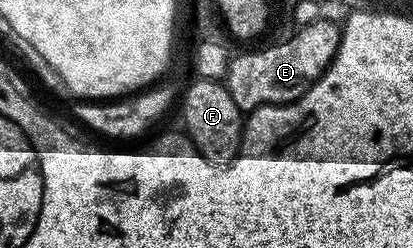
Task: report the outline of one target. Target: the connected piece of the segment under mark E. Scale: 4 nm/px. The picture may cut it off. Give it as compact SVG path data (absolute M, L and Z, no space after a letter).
M322 17L296 33L298 35L291 36L286 43L270 51L253 51L238 59L236 56L230 62L227 86L242 113L254 111L265 103L294 103L329 68L329 63L337 55L337 46L341 43L341 27L333 24L328 17Z

